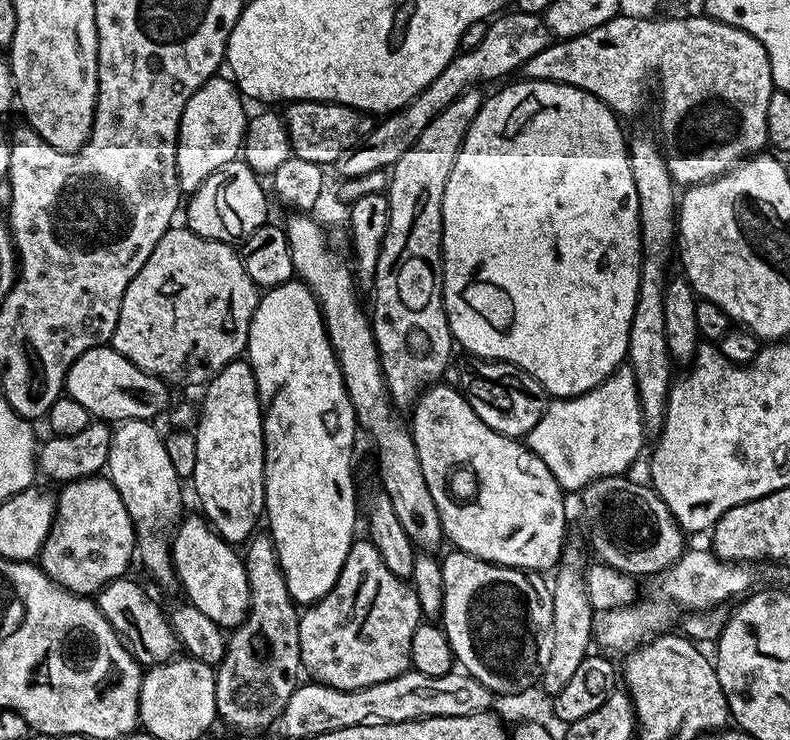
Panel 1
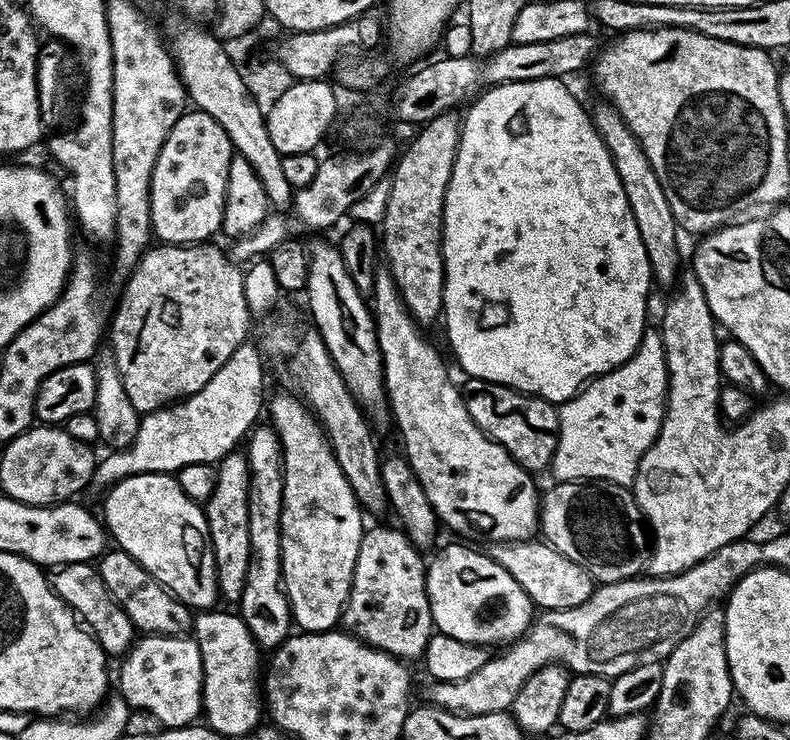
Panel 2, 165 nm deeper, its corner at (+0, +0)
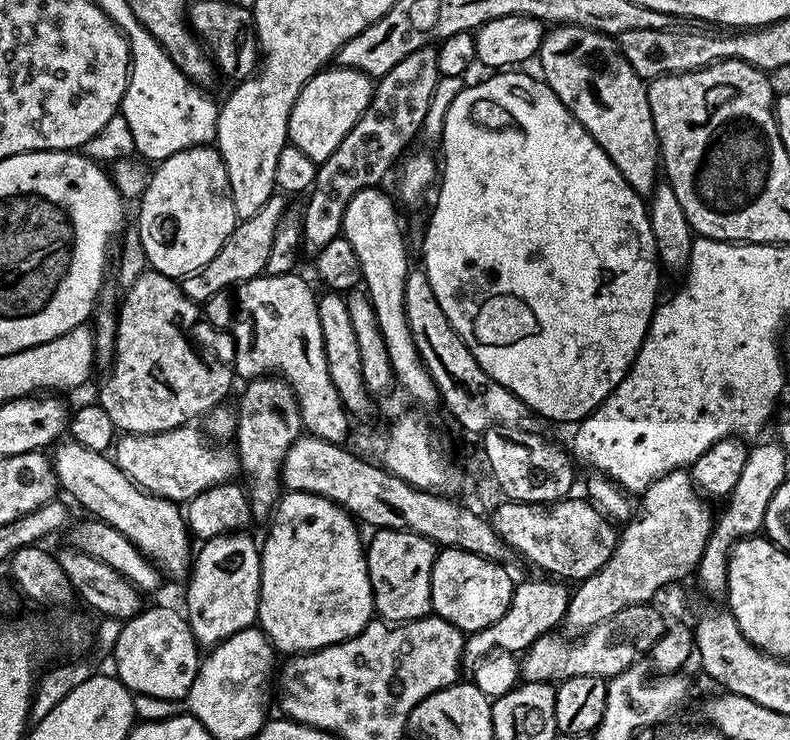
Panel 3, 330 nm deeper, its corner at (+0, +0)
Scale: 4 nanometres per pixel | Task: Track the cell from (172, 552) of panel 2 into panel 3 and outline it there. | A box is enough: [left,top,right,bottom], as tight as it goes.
[50,438,190,576]

